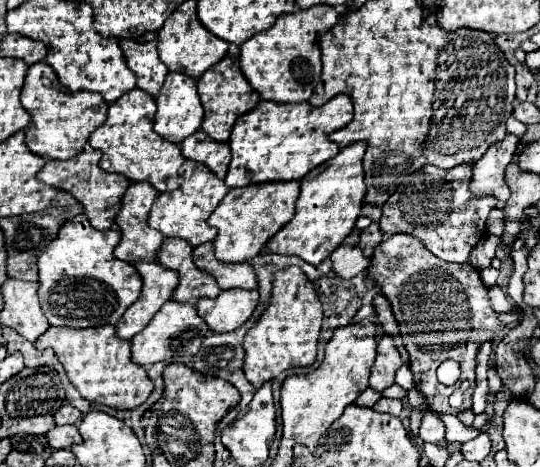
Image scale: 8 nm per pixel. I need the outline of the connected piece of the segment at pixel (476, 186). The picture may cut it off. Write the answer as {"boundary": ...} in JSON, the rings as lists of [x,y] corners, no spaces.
{"boundary":[[[506,135],[504,141],[492,145],[486,155],[474,165],[470,191],[476,197],[482,195],[494,195],[500,201],[506,201],[510,197],[510,189],[506,185],[506,167],[510,165],[510,159],[514,157],[514,151],[518,147],[516,135]]]}

